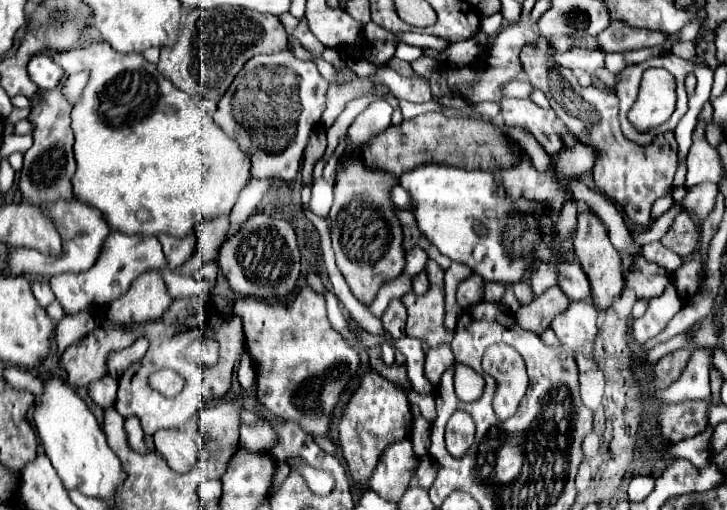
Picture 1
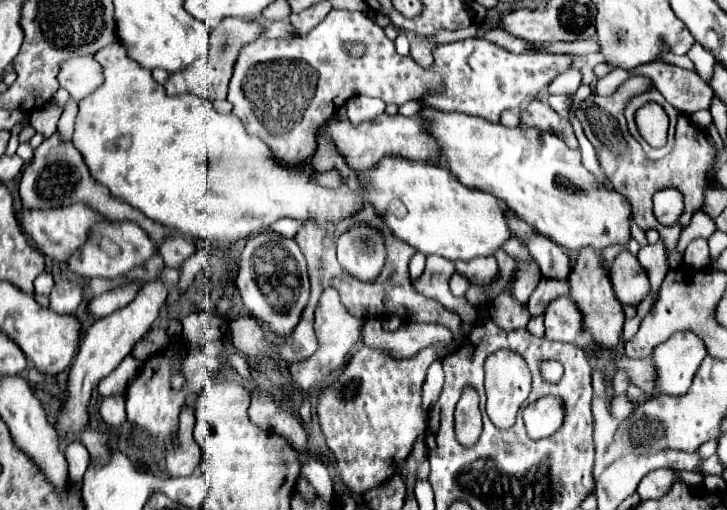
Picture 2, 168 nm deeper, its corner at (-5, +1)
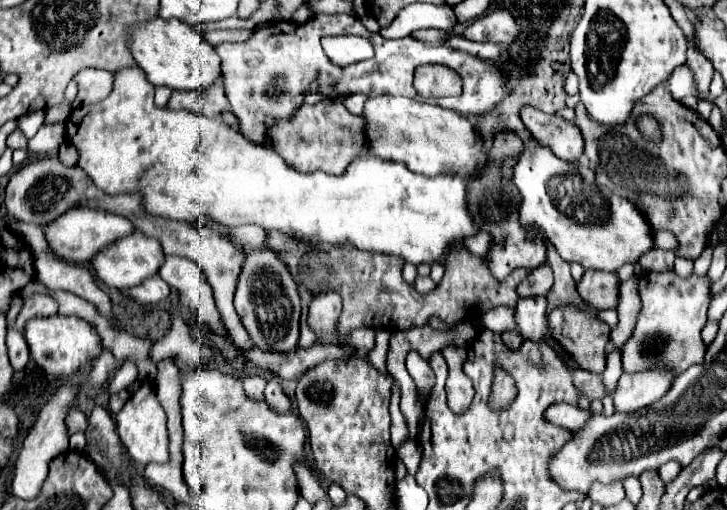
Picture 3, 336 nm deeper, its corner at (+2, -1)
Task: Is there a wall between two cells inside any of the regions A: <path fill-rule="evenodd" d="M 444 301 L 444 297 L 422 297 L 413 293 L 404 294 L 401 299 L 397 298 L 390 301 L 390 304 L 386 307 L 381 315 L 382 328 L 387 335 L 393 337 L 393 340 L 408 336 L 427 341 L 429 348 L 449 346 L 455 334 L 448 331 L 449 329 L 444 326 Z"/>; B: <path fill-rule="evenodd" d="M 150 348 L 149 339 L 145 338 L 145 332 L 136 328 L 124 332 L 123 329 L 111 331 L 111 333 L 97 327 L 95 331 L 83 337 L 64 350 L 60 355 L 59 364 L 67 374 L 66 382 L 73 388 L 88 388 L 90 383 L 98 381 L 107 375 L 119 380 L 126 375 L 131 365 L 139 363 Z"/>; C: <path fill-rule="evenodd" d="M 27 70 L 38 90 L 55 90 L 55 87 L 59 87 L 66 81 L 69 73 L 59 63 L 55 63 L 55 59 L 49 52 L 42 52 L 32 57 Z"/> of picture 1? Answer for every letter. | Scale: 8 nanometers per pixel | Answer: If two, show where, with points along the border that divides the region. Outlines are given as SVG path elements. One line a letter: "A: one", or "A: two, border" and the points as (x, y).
A: two, border (401, 299), (400, 301), (406, 312), (404, 326), (406, 335)
B: two, border (144, 338), (137, 338), (127, 346), (113, 351), (106, 360), (107, 373)
C: one

